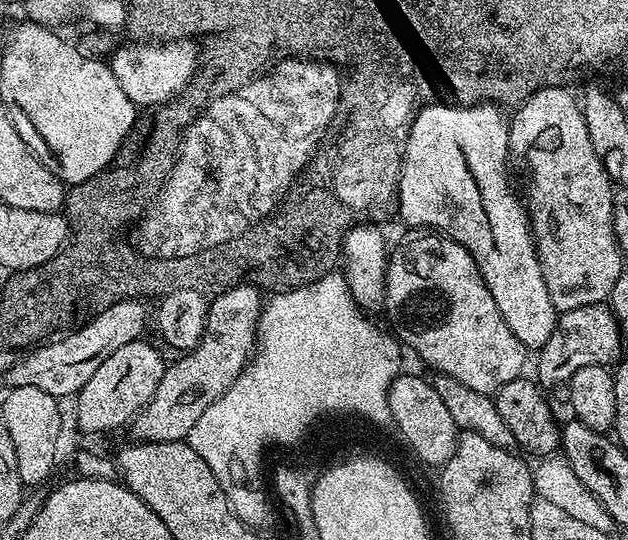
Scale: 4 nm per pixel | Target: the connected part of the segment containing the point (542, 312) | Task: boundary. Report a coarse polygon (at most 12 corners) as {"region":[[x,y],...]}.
{"region":[[487,101],[420,106],[397,215],[460,243],[505,325],[557,312]]}

